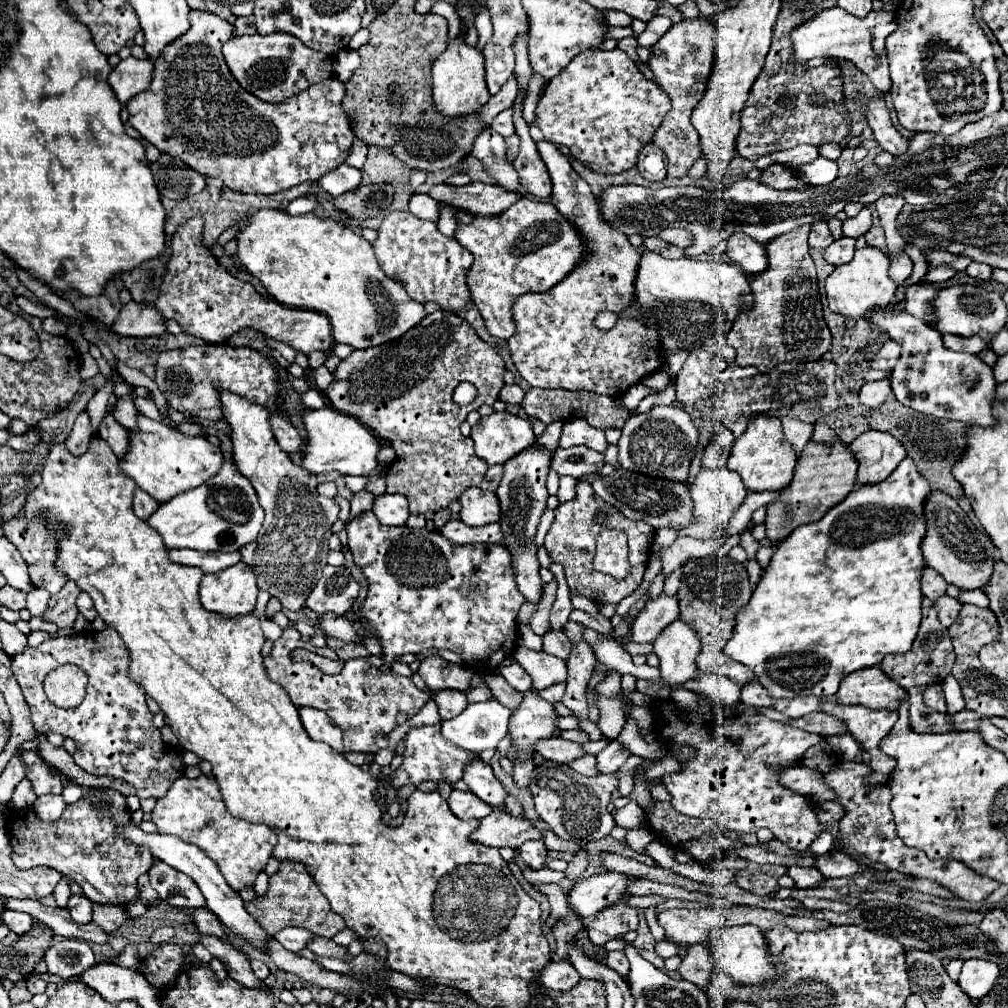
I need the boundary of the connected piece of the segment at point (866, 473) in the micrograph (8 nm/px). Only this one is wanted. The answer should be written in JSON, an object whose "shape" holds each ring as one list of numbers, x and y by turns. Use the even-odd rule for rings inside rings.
{"shape":[[880,430,860,434,850,450,858,460,858,484,882,482,906,458,906,448,892,434]]}

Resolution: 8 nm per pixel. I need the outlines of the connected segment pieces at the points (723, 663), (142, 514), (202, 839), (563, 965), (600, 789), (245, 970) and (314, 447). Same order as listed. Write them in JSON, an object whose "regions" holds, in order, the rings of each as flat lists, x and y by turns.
{"regions":[[[704,556,694,558,682,566,680,590,678,590,678,604,680,604,680,618,690,624,690,628,700,638,700,654,696,656,698,670,704,674,722,674,738,684,746,684,754,680,750,668,734,662,728,654,724,654,724,646,732,636,734,616,740,608,746,606,752,594,752,584,748,580,746,566,732,560,730,556]],[[140,488,134,492,134,514,142,520,148,520,148,516,158,508,158,502,150,498,150,494,142,492]],[[200,774,198,778,178,778,166,796,158,798,152,822,158,826,160,834,172,834,202,848,204,854,216,862,222,876,236,892,254,884,258,872,266,868,266,862,276,846,276,834,266,824,236,820,226,810,216,778,206,774]],[[550,962,538,972,538,980,552,990,570,990,580,982,578,972,570,962]],[[544,760,534,768,528,788,534,796,540,820,544,820,550,830,562,840,572,840,584,846,592,840,608,836,610,830,616,826,612,814,608,812,608,802,612,800,612,792,618,788,618,774,598,774,588,778,574,772,568,764]],[[206,936,202,940,202,944,208,948,208,952,212,956,216,956,218,960,224,962,224,966,228,970,228,976,234,978,238,984,242,984,246,988,252,988,252,990,270,990,268,986,262,984,260,978,256,978,256,974,250,968,250,960,242,952,234,950,230,944,226,944,218,938,212,938,212,936]],[[334,408,306,410,304,426,308,430,308,446,304,448,304,468,312,474,322,474,336,470,340,474,368,476,374,472,380,454,380,440,356,418,342,414]]]}

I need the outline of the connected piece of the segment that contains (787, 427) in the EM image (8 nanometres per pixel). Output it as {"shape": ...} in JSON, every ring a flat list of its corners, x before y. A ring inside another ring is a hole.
{"shape":[[782,418,782,426,784,426,784,434,786,434,788,444,800,456,802,454,802,448,810,442,812,428,814,426,812,424,806,424,806,422,800,422,796,418]]}

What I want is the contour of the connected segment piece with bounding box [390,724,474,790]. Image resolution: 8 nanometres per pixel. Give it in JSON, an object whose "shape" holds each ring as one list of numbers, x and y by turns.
{"shape":[[440,724,434,726,420,726,420,728,412,728,406,736,406,752,402,756,402,764,396,770,394,776,390,776,390,784,398,790,404,784,420,784,422,780,446,780,450,784,454,784,456,780,462,778,464,766,474,758,474,754,470,754,468,750,462,750,460,746,454,746,452,742,444,740,440,734]]}

